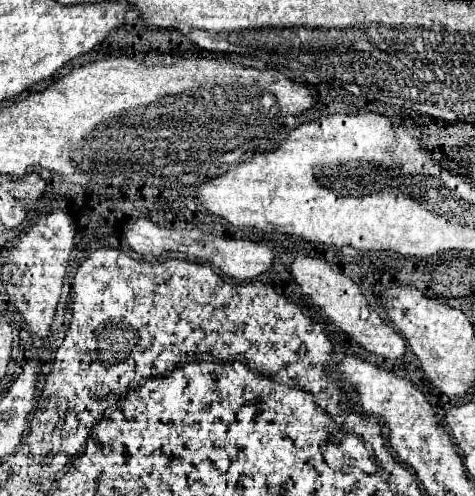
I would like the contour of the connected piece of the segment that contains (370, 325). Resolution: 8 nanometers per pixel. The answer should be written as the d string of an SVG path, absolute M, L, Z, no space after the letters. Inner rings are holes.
M299 256L291 262L291 274L295 282L301 286L303 294L311 296L313 302L345 332L349 334L357 344L361 344L367 352L373 352L381 358L401 358L405 354L405 340L403 336L393 330L377 312L373 312L363 298L359 286L347 278L343 272L331 268L325 260ZM345 294L345 298L343 298ZM345 300L345 302L343 302Z

